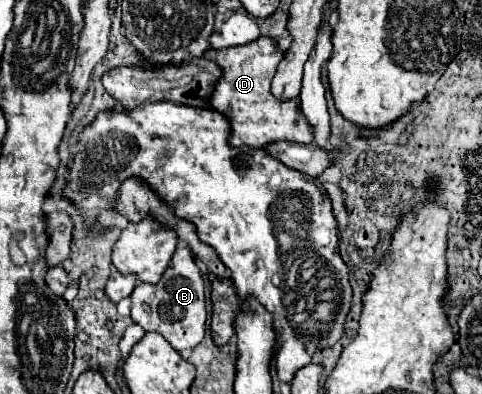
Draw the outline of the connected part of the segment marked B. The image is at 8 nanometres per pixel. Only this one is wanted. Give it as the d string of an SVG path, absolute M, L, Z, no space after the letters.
M179 244L175 256L163 278L157 284L139 282L131 294L131 320L143 326L147 332L159 332L169 340L169 344L181 352L185 348L195 348L205 336L205 282L201 270L187 244Z

